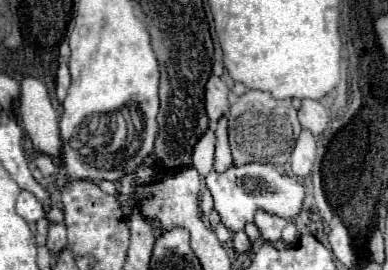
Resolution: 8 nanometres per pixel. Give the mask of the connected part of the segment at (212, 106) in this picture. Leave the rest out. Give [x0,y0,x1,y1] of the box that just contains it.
[205,75,229,129]

